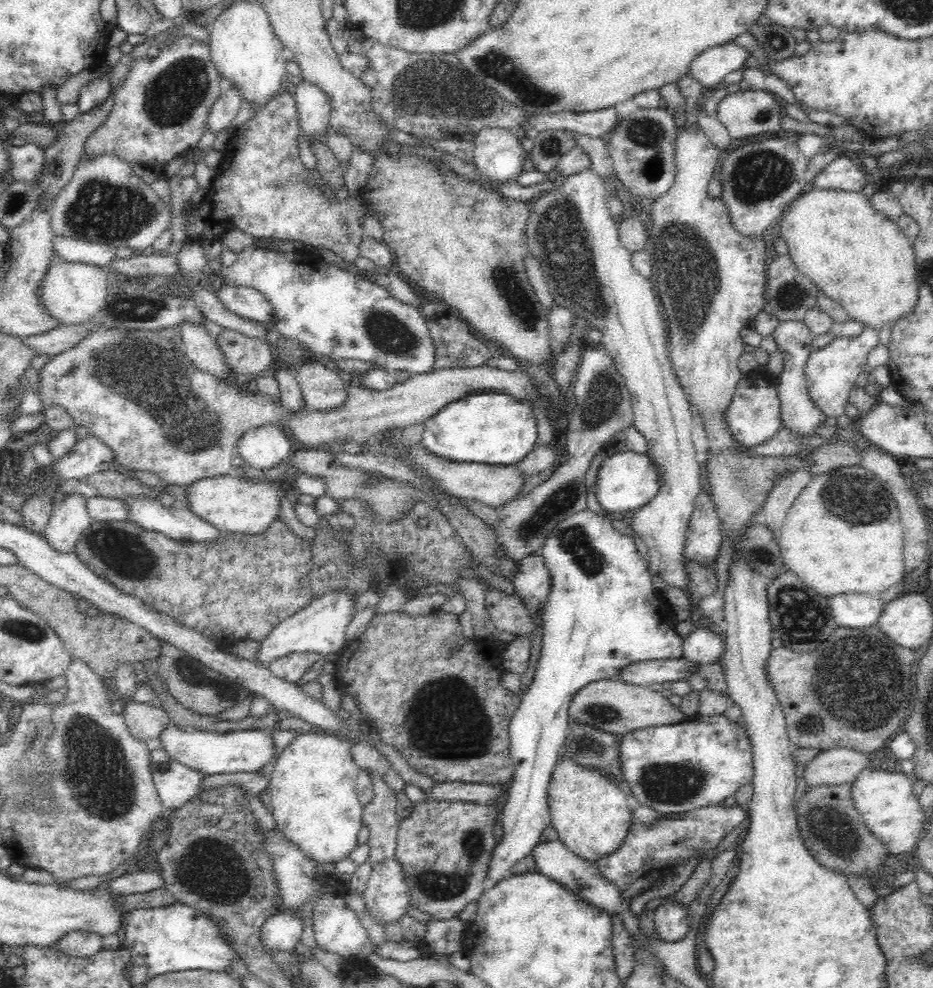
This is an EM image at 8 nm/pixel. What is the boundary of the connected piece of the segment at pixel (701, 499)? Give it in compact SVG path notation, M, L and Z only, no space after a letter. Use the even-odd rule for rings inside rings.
M701 492L696 497L694 510L686 528L683 554L698 564L713 564L724 540L725 533L722 532L717 508L711 497Z

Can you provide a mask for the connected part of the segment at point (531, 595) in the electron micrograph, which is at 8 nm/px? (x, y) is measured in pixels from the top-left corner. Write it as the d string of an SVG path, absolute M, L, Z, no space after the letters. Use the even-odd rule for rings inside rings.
M539 553L524 557L517 566L517 573L511 578L517 596L522 599L530 614L536 612L548 602L552 579L545 559Z

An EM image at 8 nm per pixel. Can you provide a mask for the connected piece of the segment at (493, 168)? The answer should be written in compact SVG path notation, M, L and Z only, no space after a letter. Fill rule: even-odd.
M487 128L473 141L474 165L482 176L496 185L517 181L529 155L511 129Z

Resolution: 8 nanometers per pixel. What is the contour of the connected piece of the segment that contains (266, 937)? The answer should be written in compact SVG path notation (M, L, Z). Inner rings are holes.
M275 911L264 920L258 935L266 952L292 953L302 936L302 918L298 911Z

